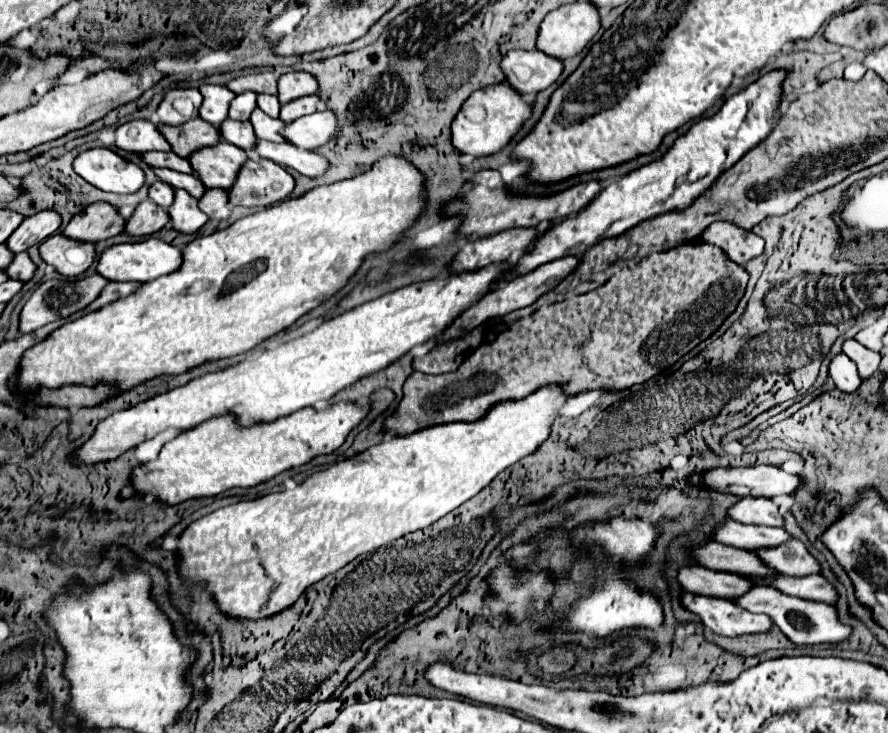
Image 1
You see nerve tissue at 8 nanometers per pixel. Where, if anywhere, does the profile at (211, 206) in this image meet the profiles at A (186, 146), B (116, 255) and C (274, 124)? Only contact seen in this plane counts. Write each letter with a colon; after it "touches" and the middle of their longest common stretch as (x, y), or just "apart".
A: apart
B: apart
C: apart

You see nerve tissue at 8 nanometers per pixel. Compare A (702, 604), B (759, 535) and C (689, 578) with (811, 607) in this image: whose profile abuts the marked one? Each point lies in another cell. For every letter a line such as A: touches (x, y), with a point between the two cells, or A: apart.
A: touches (755, 612)
B: apart
C: touches (744, 593)

